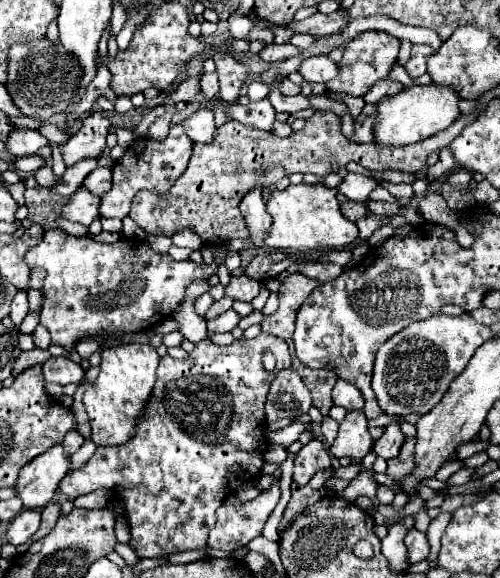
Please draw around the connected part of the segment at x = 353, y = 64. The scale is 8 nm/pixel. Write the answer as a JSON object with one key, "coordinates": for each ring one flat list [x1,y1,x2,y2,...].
{"coordinates":[[368,30,350,40,344,46,344,56,338,62,338,74,326,82,326,92,330,94,348,94,348,96,364,96,376,82,388,78,392,66,396,64,400,40,388,32]]}

